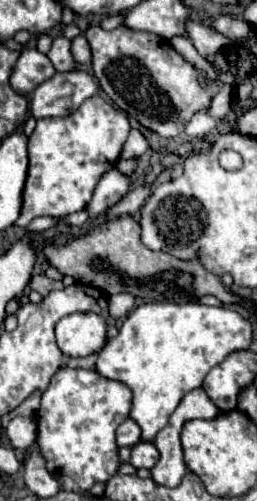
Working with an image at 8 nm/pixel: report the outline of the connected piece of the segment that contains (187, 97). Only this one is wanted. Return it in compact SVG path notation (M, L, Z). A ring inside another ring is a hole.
M92 25L86 29L86 39L92 47L92 67L94 67L94 75L100 83L100 87L104 89L104 93L126 113L130 113L140 125L160 133L162 137L176 137L178 133L184 131L186 123L190 121L190 117L196 111L206 111L210 107L212 97L218 93L218 85L210 81L208 89L202 89L198 85L194 67L186 61L182 61L182 57L178 57L178 53L174 53L172 45L166 43L162 37L148 33L148 31L134 31L128 29L124 25L120 25L118 29L112 31L104 31L98 25Z

